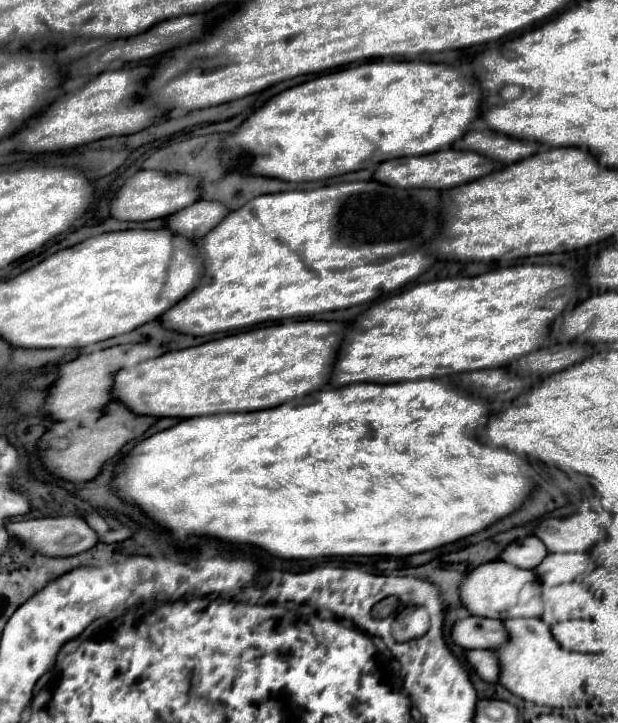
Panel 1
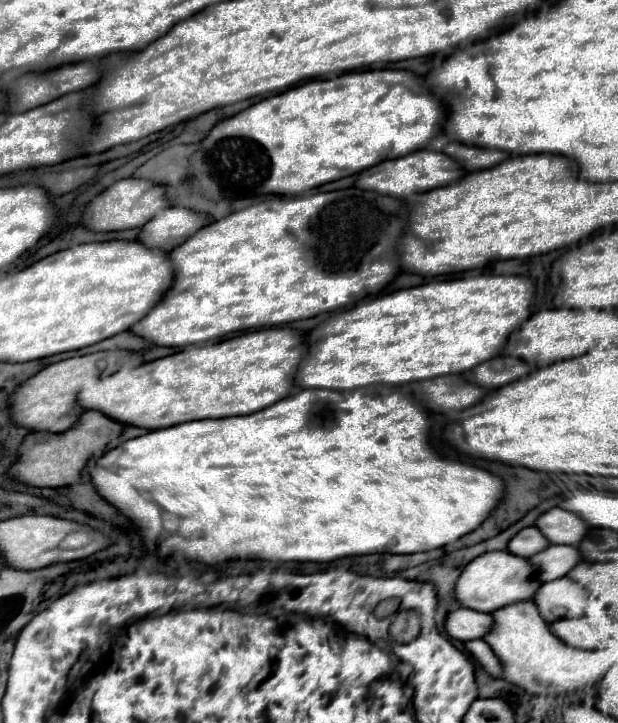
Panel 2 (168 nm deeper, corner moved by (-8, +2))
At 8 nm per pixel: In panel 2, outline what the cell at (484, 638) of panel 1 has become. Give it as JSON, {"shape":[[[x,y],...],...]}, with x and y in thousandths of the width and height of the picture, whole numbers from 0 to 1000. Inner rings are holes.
{"shape":[[[738,841],[725,849],[718,863],[725,880],[738,885],[770,885],[783,882],[796,869],[796,852],[783,846],[764,846],[757,841]]]}

